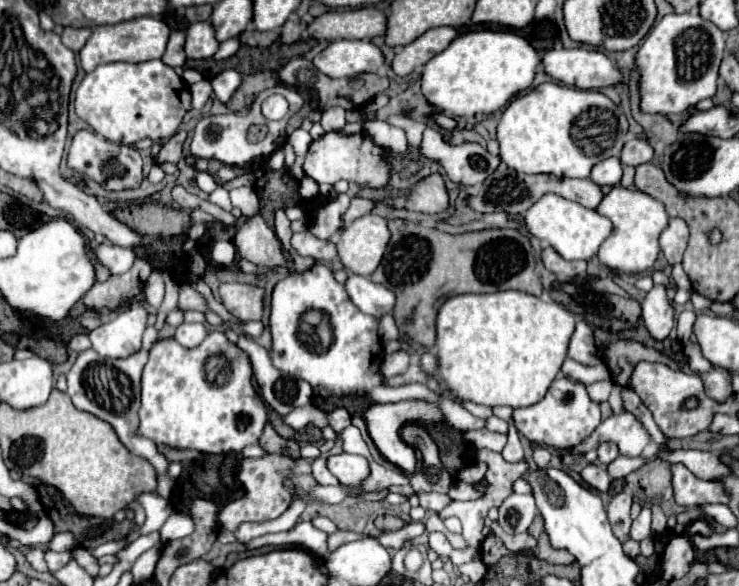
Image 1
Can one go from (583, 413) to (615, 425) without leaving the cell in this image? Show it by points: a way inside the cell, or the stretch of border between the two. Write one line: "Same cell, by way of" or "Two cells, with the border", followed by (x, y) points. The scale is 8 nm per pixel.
Two cells, with the border (561, 453), (572, 446), (578, 445), (578, 442), (584, 440), (586, 436), (590, 436), (601, 424), (603, 418)

